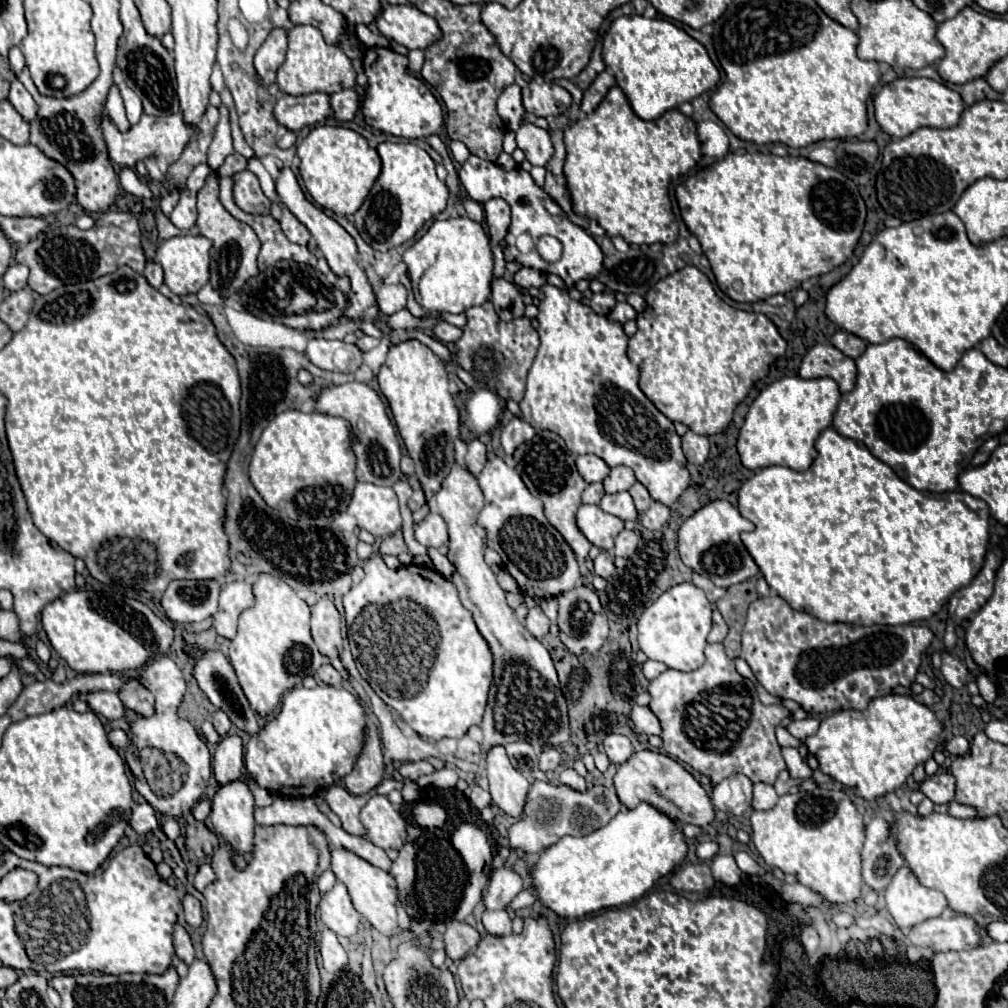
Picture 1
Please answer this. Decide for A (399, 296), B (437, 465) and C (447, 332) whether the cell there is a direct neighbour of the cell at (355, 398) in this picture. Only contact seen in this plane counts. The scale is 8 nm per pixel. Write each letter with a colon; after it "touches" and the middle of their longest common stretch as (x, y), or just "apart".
A: apart
B: touches (399, 438)
C: apart

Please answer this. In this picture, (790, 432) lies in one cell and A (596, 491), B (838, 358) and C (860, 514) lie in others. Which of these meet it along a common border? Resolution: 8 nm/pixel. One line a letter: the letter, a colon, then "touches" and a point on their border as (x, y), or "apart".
A: apart
B: touches (822, 377)
C: touches (791, 467)

